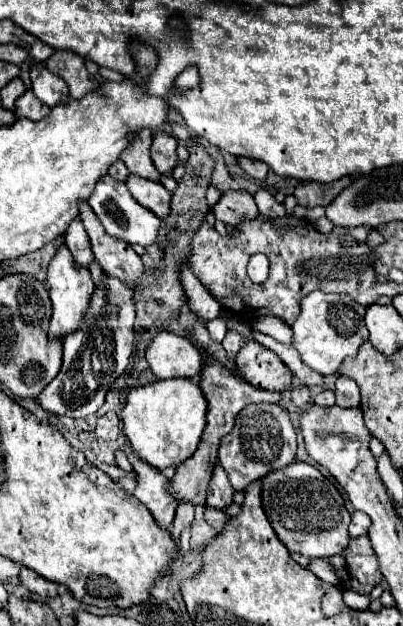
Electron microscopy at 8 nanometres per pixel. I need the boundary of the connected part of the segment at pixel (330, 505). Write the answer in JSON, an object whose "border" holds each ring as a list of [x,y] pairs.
{"border":[[[293,462],[285,470],[271,472],[263,478],[263,510],[289,552],[299,552],[307,558],[331,558],[347,548],[351,514],[337,486],[333,484],[333,490],[329,488],[325,476],[305,462]]]}

